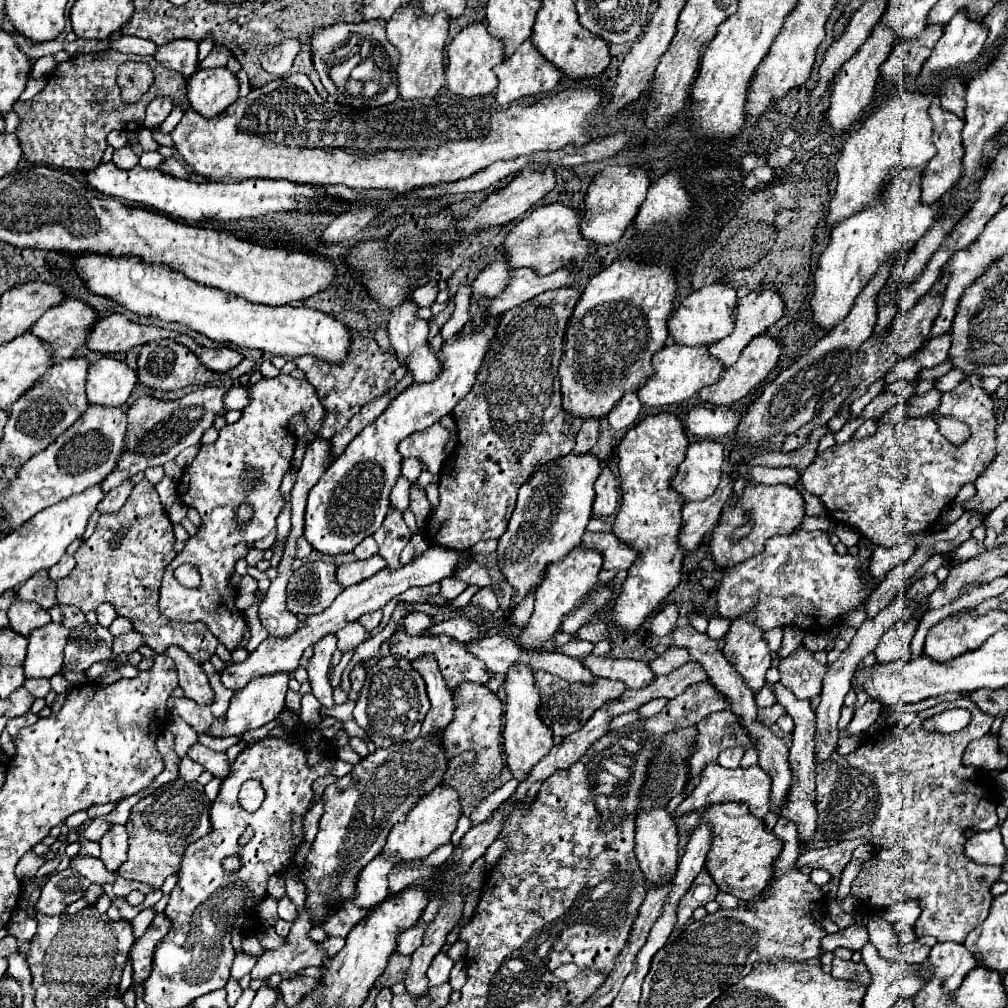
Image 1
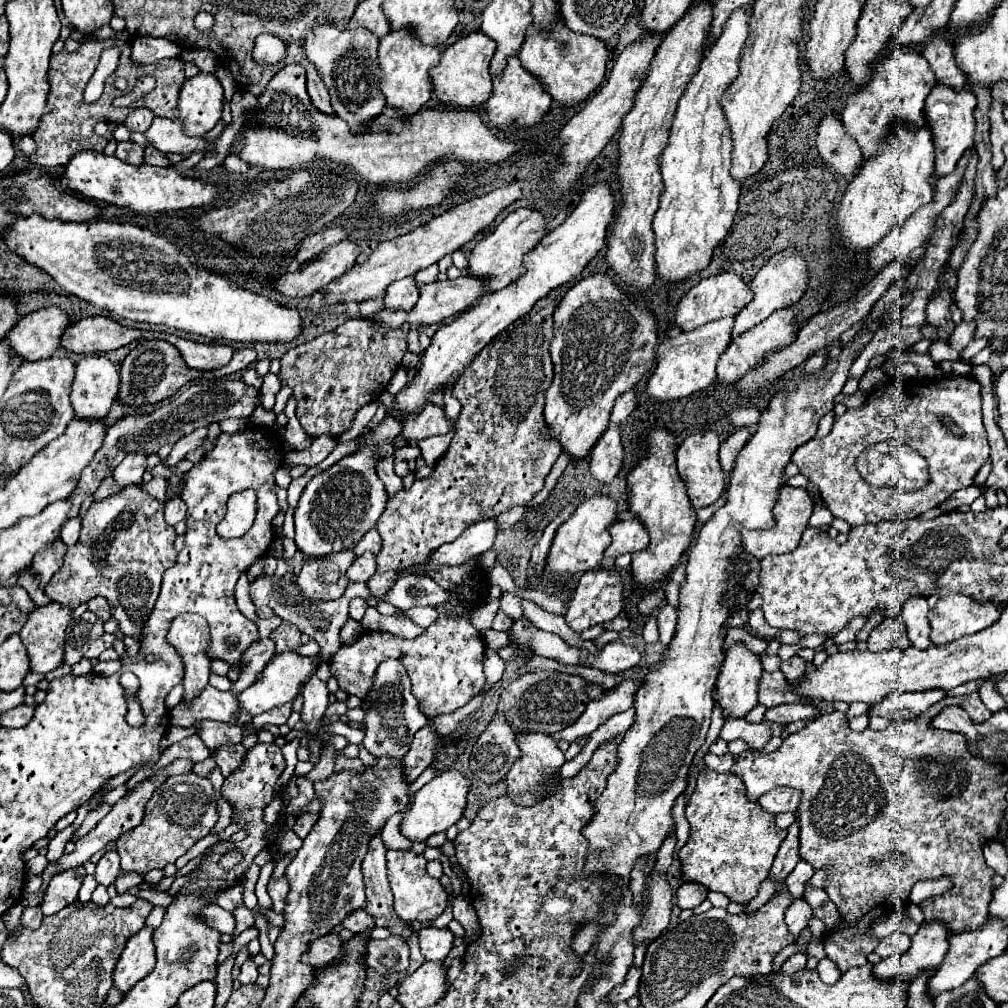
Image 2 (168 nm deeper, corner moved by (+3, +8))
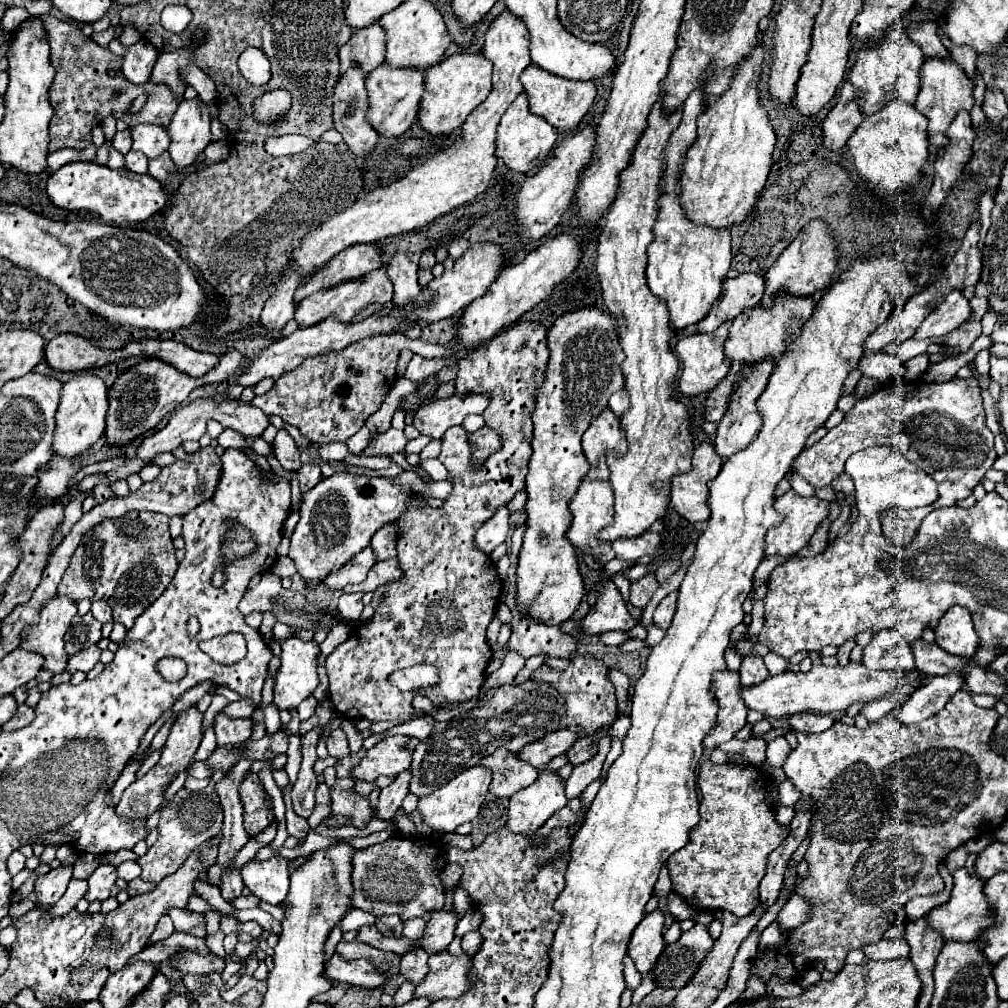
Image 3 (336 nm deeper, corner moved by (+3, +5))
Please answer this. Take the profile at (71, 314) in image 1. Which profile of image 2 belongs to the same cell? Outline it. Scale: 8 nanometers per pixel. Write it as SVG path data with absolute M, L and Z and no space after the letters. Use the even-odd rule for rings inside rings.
M46 306L20 318L8 332L6 342L10 342L24 360L44 360L62 346L62 334L70 324L72 320L62 308Z

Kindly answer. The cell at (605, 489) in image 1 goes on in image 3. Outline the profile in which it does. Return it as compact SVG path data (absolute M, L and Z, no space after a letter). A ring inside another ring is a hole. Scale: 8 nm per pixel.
M610 409L602 411L596 419L592 419L590 427L582 435L582 447L592 467L596 467L598 457L610 453L610 449L618 449L620 453L626 453L624 429L620 427L620 419Z

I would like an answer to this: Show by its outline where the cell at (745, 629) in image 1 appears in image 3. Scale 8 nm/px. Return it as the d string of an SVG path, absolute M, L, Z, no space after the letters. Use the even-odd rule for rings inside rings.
M732 671L714 673L714 685L710 691L714 693L714 699L718 703L718 715L716 715L716 727L706 737L704 747L714 749L724 741L730 741L736 731L740 731L746 725L746 705L740 697L740 677Z

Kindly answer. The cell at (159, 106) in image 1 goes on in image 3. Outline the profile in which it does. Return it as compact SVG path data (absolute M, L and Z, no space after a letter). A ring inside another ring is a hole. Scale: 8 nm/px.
M130 129L118 131L118 133L114 135L114 139L112 139L112 147L114 147L118 153L126 155L126 153L130 151L130 147L132 147L132 141L130 141Z

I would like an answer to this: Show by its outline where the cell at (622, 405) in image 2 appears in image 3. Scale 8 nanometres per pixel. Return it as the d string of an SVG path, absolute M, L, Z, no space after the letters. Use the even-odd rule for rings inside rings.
M620 389L620 391L616 391L616 393L610 397L610 409L612 409L618 417L622 417L628 407L630 407L630 397L628 397L628 391L626 391L626 389Z

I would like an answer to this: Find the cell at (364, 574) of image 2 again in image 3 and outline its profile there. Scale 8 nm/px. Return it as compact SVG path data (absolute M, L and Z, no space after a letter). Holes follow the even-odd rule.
M398 559L378 561L378 563L370 569L368 577L366 577L362 583L358 583L358 585L347 585L344 588L344 592L366 593L366 591L374 591L374 589L378 589L378 587L382 587L382 585L386 585L386 583L392 583L392 581L396 581L396 579L400 579L400 577L402 577L402 569L400 569L400 565L398 565Z

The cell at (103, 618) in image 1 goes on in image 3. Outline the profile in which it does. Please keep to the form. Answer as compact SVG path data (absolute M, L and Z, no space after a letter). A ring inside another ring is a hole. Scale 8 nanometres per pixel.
M92 601L92 615L100 621L100 623L108 623L112 621L112 609L106 601Z

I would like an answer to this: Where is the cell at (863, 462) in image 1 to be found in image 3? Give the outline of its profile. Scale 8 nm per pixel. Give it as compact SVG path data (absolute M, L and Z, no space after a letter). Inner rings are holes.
M954 377L948 383L896 381L882 387L878 393L860 399L844 415L844 421L840 425L830 429L822 441L818 441L810 449L804 449L796 457L794 469L816 489L826 487L844 471L844 463L852 453L872 445L896 447L906 459L914 461L938 483L940 497L936 503L908 511L892 509L882 513L882 531L888 541L900 549L906 549L910 545L928 513L966 499L998 457L994 451L994 435L986 427L980 387L976 379Z

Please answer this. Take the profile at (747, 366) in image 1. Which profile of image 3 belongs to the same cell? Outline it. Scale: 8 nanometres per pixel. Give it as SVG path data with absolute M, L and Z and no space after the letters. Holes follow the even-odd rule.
M784 291L778 293L778 297L774 297L774 305L770 307L750 307L744 309L732 323L730 327L730 335L726 339L726 357L730 361L740 361L740 363L756 363L762 359L776 359L786 351L786 339L790 333L798 331L798 325L802 321L806 321L814 309L814 299L812 297L796 297L796 295L788 295Z

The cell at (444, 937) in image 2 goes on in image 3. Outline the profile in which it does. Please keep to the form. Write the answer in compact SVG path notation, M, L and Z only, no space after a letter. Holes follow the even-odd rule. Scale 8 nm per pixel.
M438 909L432 911L430 921L426 923L422 945L426 945L428 953L438 953L438 949L448 949L454 939L454 929L460 915L454 909Z

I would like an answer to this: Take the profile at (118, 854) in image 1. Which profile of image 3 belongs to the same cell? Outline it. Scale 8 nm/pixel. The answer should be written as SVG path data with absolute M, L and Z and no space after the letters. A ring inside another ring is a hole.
M100 865L90 877L88 877L88 893L86 893L86 901L104 901L110 897L110 889L116 881L116 867L114 865Z

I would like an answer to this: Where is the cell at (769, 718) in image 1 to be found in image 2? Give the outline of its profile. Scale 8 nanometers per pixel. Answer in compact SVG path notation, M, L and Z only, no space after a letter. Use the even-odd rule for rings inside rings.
M780 704L780 706L768 708L764 714L764 720L786 724L786 722L802 720L802 718L812 718L816 716L816 712L818 708L814 704Z

